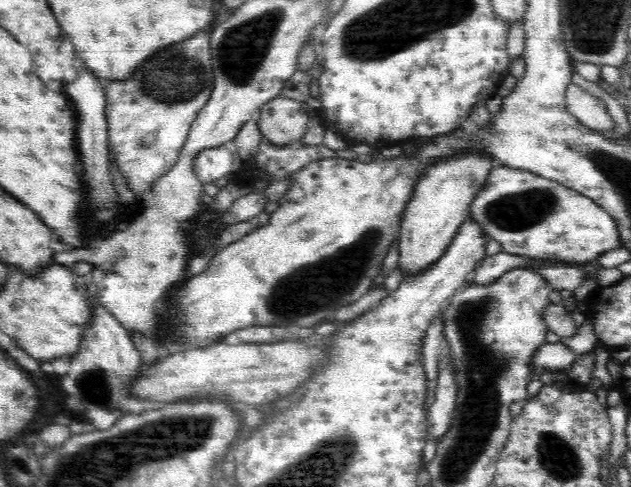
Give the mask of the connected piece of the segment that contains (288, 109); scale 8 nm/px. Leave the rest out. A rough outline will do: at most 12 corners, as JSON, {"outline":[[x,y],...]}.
{"outline":[[276,97],[259,110],[264,141],[300,143],[308,130],[301,103]]}

